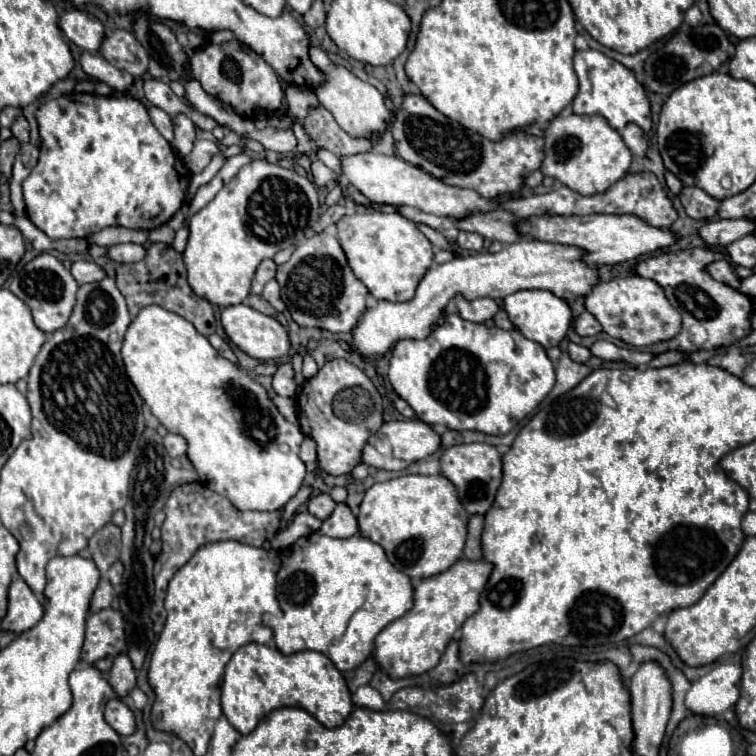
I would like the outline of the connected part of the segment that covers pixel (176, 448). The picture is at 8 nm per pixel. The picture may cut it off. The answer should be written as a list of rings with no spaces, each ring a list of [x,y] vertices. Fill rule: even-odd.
[[[167,434],[167,436],[163,438],[163,444],[165,444],[165,448],[167,448],[167,452],[169,452],[171,458],[183,456],[185,450],[187,450],[185,438],[181,438],[181,436],[177,436],[177,434]]]

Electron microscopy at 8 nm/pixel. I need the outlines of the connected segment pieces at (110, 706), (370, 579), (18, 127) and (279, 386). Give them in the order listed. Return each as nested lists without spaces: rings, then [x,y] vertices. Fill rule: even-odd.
[[[113,698],[107,702],[105,720],[121,736],[129,736],[135,732],[135,718],[133,718],[131,710],[119,698]]]
[[[313,532],[299,538],[295,544],[279,552],[281,568],[277,572],[277,602],[283,616],[265,616],[263,626],[273,630],[275,646],[281,654],[295,654],[301,650],[315,650],[325,654],[339,672],[357,668],[373,652],[373,638],[377,630],[383,630],[389,622],[401,618],[405,610],[413,606],[413,586],[409,576],[401,574],[387,558],[381,546],[369,542],[361,536],[351,536],[345,540],[329,538],[325,534]]]
[[[23,116],[17,118],[17,122],[13,122],[11,132],[19,142],[29,142],[29,124],[27,124],[27,120]]]
[[[287,362],[287,364],[281,364],[277,374],[273,376],[273,390],[279,394],[279,396],[287,396],[287,398],[293,398],[295,396],[295,390],[297,390],[297,384],[295,384],[295,372],[293,372],[293,366]]]

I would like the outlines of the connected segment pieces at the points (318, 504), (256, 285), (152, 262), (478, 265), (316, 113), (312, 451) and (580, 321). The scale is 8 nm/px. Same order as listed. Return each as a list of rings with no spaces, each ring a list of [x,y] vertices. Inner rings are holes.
[[[319,494],[309,500],[309,514],[313,514],[319,520],[325,520],[335,510],[335,502],[329,494]]]
[[[265,260],[259,264],[257,272],[255,272],[255,278],[253,278],[253,284],[251,284],[251,294],[261,294],[263,292],[263,286],[275,278],[275,270],[277,270],[277,264],[273,260]]]
[[[153,244],[147,250],[147,256],[141,262],[135,264],[121,264],[117,268],[117,288],[127,300],[127,308],[131,316],[135,316],[141,308],[157,304],[165,310],[173,310],[175,314],[181,314],[185,320],[193,322],[193,326],[203,334],[211,336],[215,332],[215,312],[207,298],[197,296],[191,286],[187,284],[187,270],[183,264],[183,256],[175,252],[167,244]]]
[[[521,238],[497,254],[477,252],[461,258],[453,258],[445,264],[433,264],[417,286],[413,300],[395,304],[379,302],[375,308],[365,310],[359,324],[353,328],[353,348],[367,360],[383,356],[401,338],[427,338],[429,330],[455,294],[465,294],[465,298],[505,298],[519,290],[549,290],[565,300],[575,300],[587,296],[599,282],[599,272],[595,264],[583,260],[583,248],[565,246],[541,240]]]
[[[323,106],[313,108],[309,112],[309,116],[303,120],[303,126],[319,148],[331,150],[337,156],[367,152],[371,146],[375,146],[379,142],[379,134],[369,140],[367,138],[349,138],[349,134],[345,134],[345,130],[341,130],[337,126],[333,114],[329,114],[329,110],[325,110]]]
[[[305,438],[305,440],[303,440],[299,458],[301,458],[303,462],[315,462],[315,458],[317,458],[317,444],[315,444],[311,438]]]
[[[583,312],[575,320],[575,330],[579,336],[595,336],[601,332],[601,324],[597,322],[597,318],[591,312]]]

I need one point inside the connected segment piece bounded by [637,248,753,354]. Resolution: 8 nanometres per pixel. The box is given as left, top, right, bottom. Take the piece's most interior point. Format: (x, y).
(714, 314)

